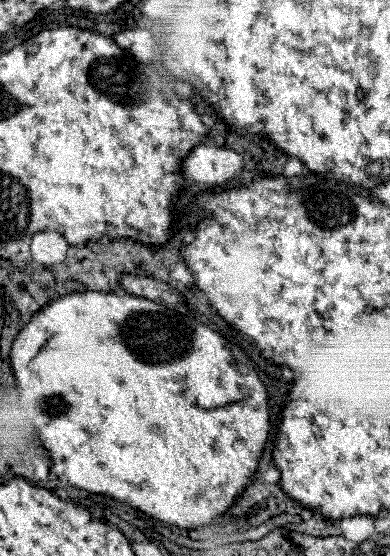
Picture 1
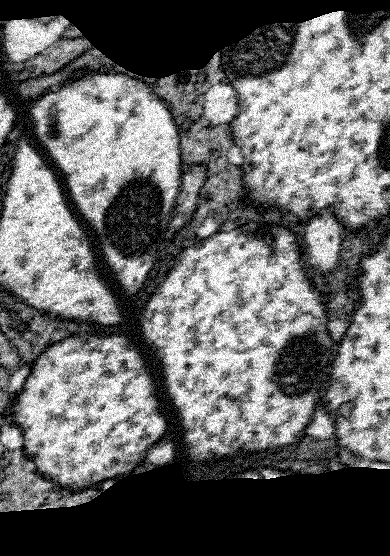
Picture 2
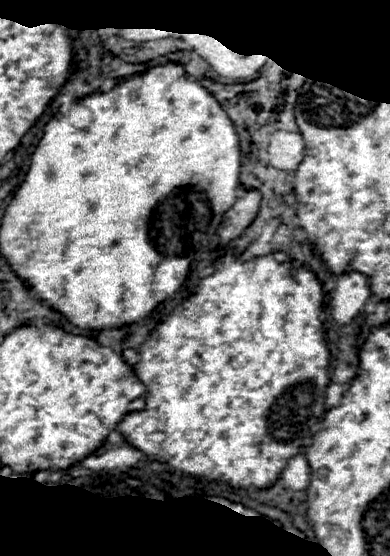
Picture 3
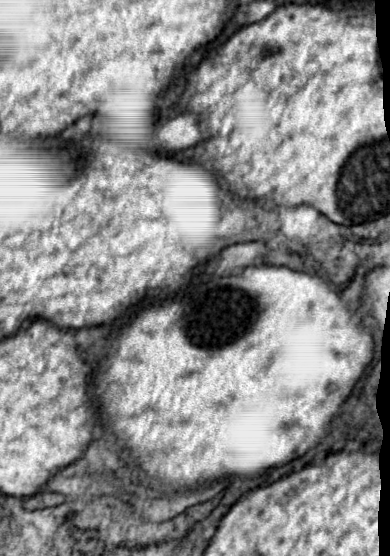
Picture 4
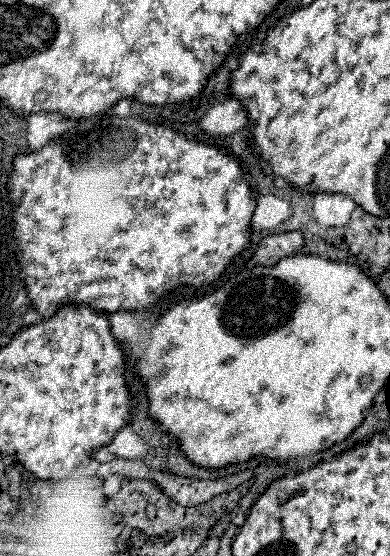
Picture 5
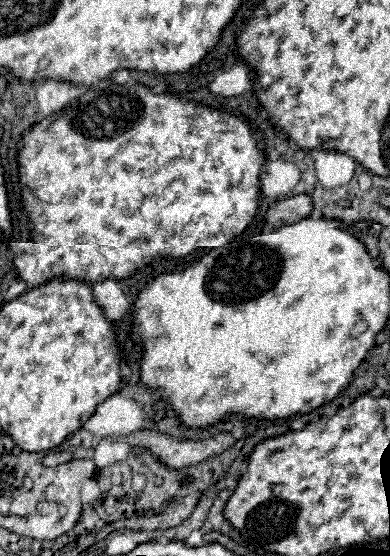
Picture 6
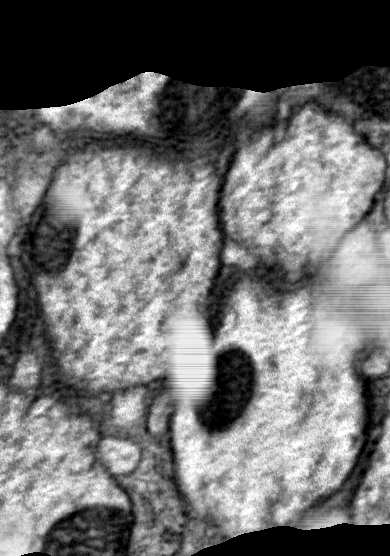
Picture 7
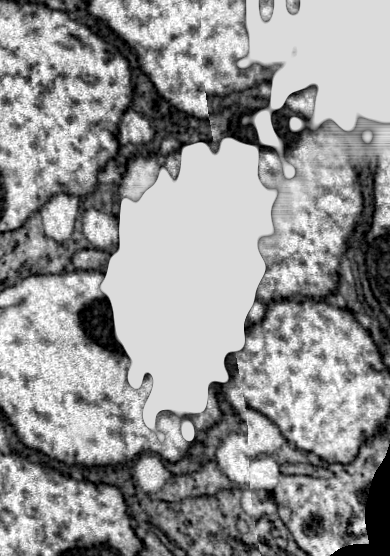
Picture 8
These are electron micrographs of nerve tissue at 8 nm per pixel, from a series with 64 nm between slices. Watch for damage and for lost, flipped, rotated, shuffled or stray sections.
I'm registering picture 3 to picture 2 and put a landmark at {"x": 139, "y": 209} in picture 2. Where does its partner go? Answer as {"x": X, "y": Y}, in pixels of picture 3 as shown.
{"x": 186, "y": 223}

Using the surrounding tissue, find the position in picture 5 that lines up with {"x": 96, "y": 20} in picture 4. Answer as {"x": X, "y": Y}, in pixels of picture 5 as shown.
{"x": 138, "y": 6}

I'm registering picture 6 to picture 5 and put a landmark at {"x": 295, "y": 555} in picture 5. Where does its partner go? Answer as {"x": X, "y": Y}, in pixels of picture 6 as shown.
{"x": 284, "y": 519}

